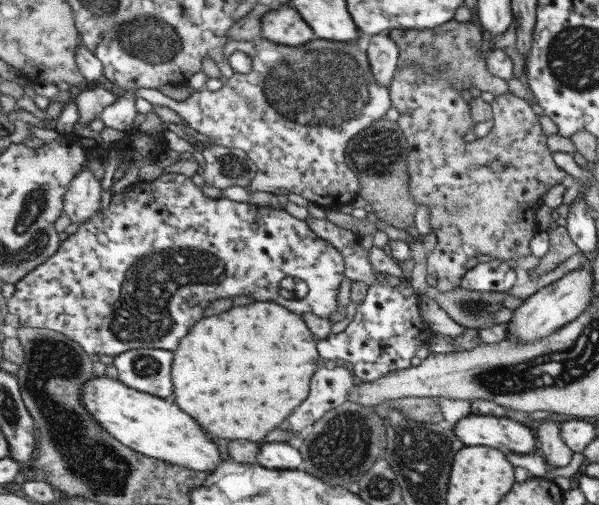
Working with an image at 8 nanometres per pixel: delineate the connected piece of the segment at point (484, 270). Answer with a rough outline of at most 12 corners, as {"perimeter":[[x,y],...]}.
{"perimeter":[[492,259],[467,271],[460,286],[506,292],[518,274],[508,261]]}

